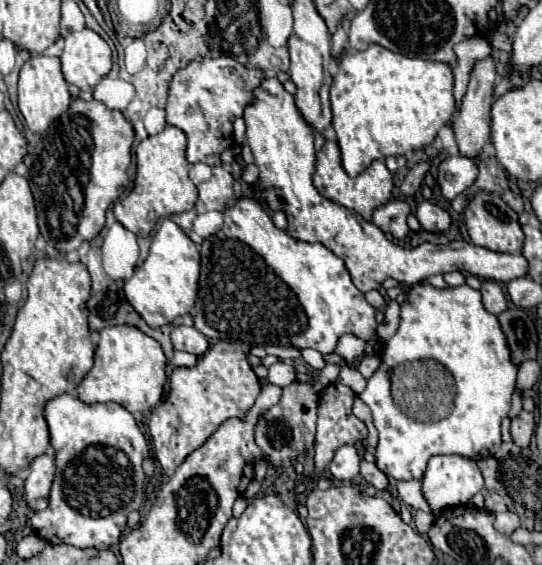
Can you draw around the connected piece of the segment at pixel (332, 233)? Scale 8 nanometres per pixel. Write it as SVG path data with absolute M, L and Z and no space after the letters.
M264 78L258 88L254 88L254 98L244 110L246 138L254 154L254 164L260 170L260 198L270 210L284 210L288 216L288 234L304 242L320 242L330 248L336 256L344 260L346 270L354 278L354 286L360 292L380 288L384 278L394 278L400 284L416 284L428 276L444 274L452 270L466 270L484 280L510 282L514 278L526 276L526 258L518 254L500 254L480 248L472 242L456 240L446 246L420 244L416 248L400 248L392 244L384 232L366 222L354 210L348 210L332 200L318 194L312 184L314 174L314 130L298 114L292 94L284 90L278 78Z

